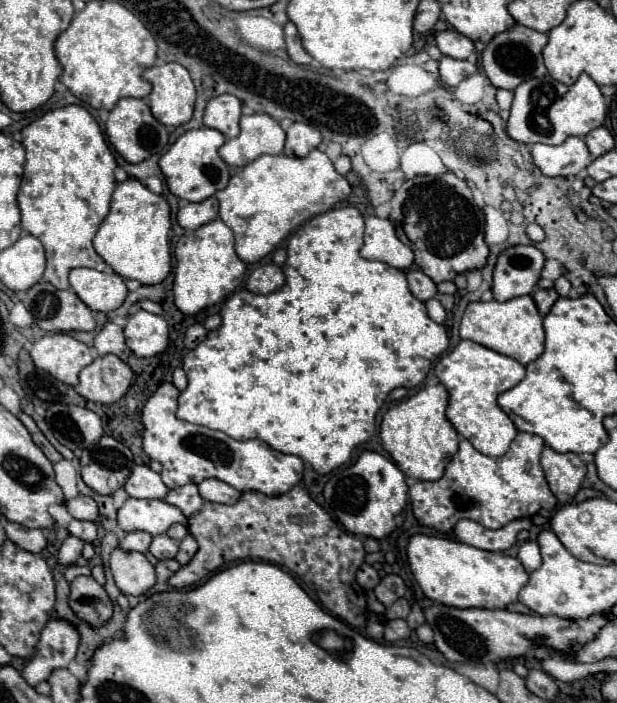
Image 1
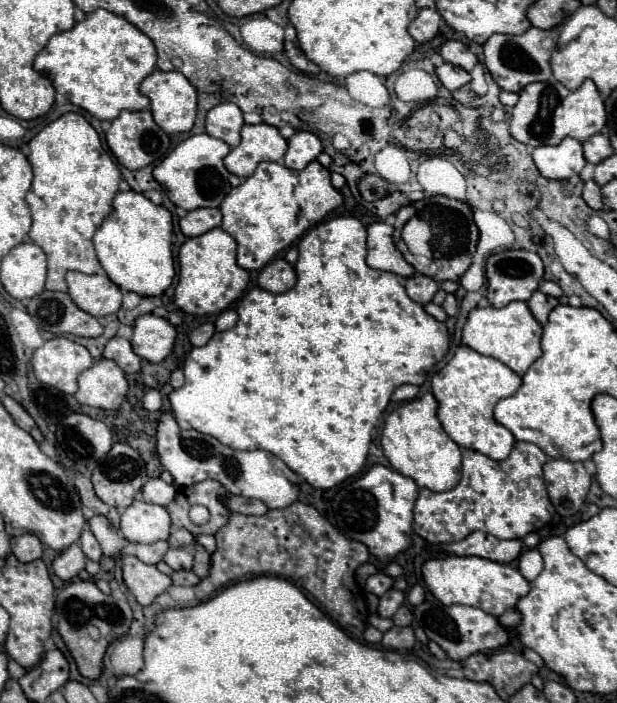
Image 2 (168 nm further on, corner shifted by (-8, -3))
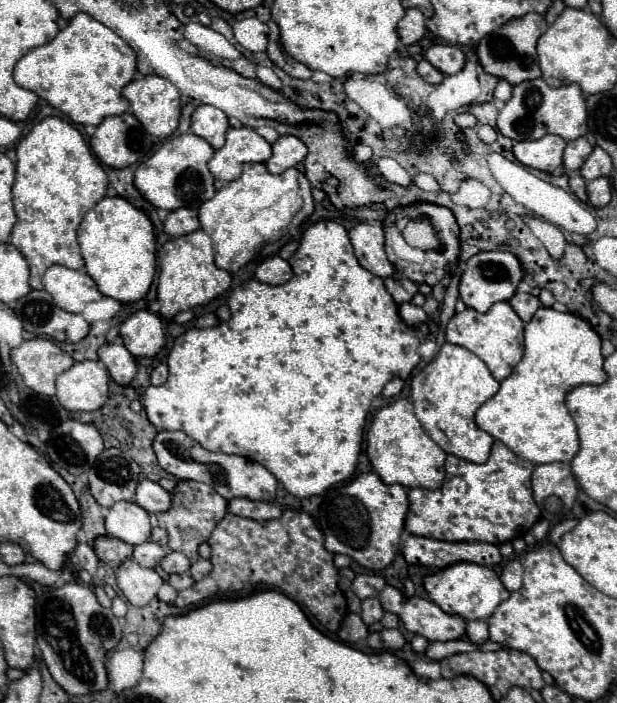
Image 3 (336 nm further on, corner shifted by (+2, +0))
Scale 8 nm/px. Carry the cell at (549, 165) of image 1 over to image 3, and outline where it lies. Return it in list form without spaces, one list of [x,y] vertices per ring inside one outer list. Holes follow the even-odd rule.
[[[546,134],[540,140],[518,142],[514,146],[514,156],[520,164],[528,168],[538,168],[542,172],[554,172],[564,166],[566,140],[556,134]]]

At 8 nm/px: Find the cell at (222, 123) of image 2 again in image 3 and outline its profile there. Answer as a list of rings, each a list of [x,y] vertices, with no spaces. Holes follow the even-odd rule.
[[[200,104],[192,114],[192,132],[208,140],[214,148],[224,146],[224,136],[228,128],[228,116],[212,104]]]

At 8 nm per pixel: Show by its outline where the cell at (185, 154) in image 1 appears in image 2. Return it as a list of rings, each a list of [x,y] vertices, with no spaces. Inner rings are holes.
[[[208,133],[192,135],[186,141],[182,141],[172,153],[168,153],[162,163],[154,167],[152,177],[160,183],[160,187],[176,207],[182,207],[186,211],[200,207],[218,207],[232,189],[228,183],[230,173],[222,163],[228,151],[230,147],[224,141]]]

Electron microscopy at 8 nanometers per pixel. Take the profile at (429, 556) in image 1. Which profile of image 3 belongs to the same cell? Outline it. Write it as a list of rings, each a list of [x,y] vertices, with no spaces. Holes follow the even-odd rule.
[[[454,562],[446,568],[440,568],[424,578],[424,588],[432,602],[436,602],[442,610],[462,614],[470,620],[488,618],[498,608],[498,604],[510,596],[500,576],[492,568],[476,562]]]

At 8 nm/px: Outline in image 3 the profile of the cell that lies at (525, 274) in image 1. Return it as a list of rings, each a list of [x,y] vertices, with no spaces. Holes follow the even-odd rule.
[[[504,250],[478,252],[466,262],[466,270],[460,284],[462,300],[478,312],[488,312],[494,302],[510,300],[518,292],[518,284],[524,278],[524,274],[526,274],[524,266],[514,252],[504,252]]]

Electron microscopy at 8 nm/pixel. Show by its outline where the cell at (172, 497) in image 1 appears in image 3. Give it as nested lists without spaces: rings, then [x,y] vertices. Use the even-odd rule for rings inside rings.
[[[180,480],[172,490],[172,504],[168,510],[154,514],[156,526],[162,526],[170,534],[170,548],[184,552],[188,558],[198,558],[198,546],[208,540],[214,526],[226,514],[226,500],[210,486],[196,480]]]

